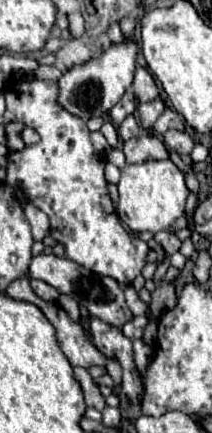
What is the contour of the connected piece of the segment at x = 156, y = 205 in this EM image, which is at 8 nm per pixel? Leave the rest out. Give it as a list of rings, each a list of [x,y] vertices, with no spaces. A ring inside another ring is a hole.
[[[144,161],[138,165],[126,165],[118,183],[118,217],[134,233],[140,231],[168,231],[172,223],[184,215],[184,205],[188,197],[188,187],[184,183],[184,173],[170,161]]]

